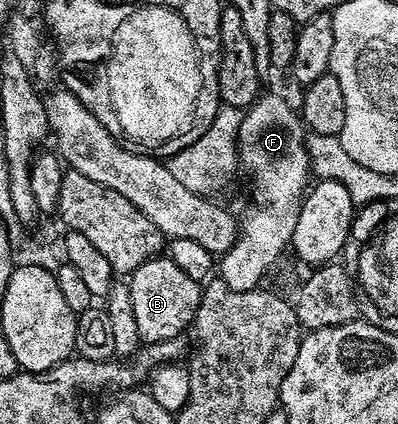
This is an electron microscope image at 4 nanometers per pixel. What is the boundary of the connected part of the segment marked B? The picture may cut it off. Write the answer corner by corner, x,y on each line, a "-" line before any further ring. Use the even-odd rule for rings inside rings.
153,258
142,262
127,277
130,298
134,305
134,319
138,321
138,334
145,345
161,344
183,337
196,319
202,291
201,281
190,278
171,258

